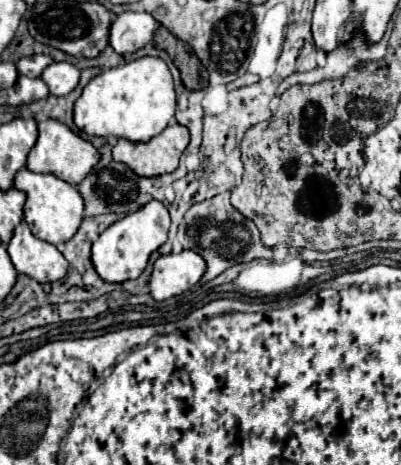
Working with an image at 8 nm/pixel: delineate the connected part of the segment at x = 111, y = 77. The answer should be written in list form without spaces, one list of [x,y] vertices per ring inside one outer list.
[[[140,57],[96,75],[74,105],[74,123],[86,135],[116,135],[128,141],[150,141],[174,119],[176,91],[168,65],[160,57]]]

